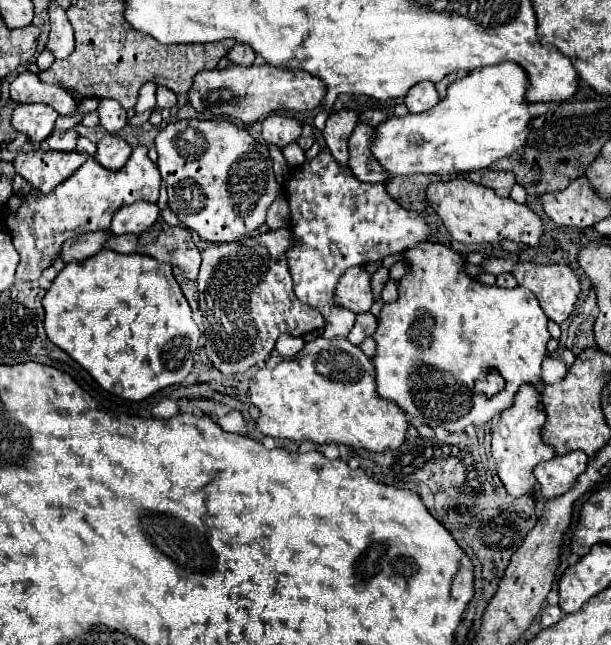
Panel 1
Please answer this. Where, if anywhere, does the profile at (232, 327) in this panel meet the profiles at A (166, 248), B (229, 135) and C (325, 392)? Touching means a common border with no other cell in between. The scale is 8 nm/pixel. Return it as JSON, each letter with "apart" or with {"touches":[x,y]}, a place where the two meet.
{"A":{"touches":[200,265]},"B":{"touches":[225,242]},"C":{"touches":[265,360]}}

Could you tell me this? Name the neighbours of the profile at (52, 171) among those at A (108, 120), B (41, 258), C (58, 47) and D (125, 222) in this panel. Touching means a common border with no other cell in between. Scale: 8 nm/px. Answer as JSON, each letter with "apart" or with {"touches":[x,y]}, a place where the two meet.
{"A":"apart","B":{"touches":[62,181]},"C":"apart","D":"apart"}

